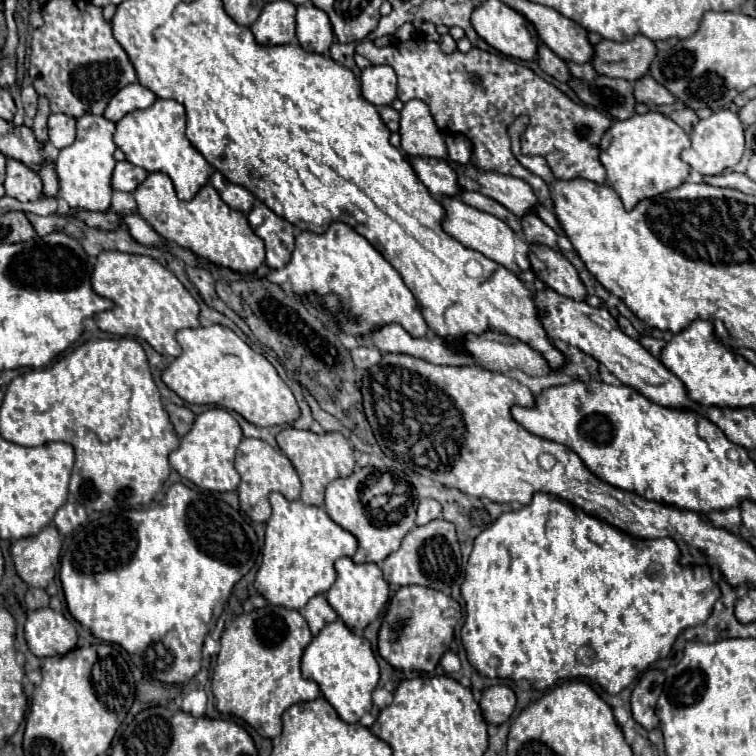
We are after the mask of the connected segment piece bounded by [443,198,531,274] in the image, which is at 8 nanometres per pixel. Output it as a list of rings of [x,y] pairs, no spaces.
[[[443,198],[443,208],[447,212],[447,218],[443,222],[443,228],[449,236],[457,238],[465,248],[477,250],[483,256],[495,260],[497,264],[505,266],[507,270],[521,274],[521,272],[529,272],[531,264],[529,264],[529,244],[525,240],[521,240],[503,220],[495,218],[493,214],[481,212],[481,210],[473,210],[471,206],[465,206],[465,202],[461,202],[459,198]]]

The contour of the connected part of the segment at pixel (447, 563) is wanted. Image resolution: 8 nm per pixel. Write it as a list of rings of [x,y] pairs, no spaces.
[[[433,520],[425,526],[415,526],[403,540],[401,548],[389,554],[381,564],[383,578],[389,578],[389,584],[407,586],[419,584],[443,594],[451,594],[451,586],[461,578],[461,550],[455,536],[455,526],[447,520]]]

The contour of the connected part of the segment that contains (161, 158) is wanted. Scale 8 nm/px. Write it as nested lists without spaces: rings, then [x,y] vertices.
[[[157,100],[147,110],[135,110],[123,116],[117,124],[115,144],[123,150],[127,160],[147,172],[163,172],[173,180],[177,198],[191,200],[207,182],[213,168],[193,148],[185,136],[185,108],[175,100]]]

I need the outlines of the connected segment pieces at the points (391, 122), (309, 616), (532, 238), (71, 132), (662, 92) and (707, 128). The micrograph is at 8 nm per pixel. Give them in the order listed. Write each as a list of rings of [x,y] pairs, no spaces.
[[[379,106],[377,108],[379,110],[379,116],[383,118],[383,122],[387,124],[387,128],[391,130],[391,132],[397,132],[399,130],[399,112],[397,110],[393,110],[391,106]]]
[[[325,596],[311,598],[307,602],[307,606],[301,608],[301,616],[307,620],[313,636],[317,636],[323,626],[327,626],[329,622],[335,622],[337,620],[335,610],[329,606],[329,602],[325,600]]]
[[[527,214],[521,218],[521,224],[523,224],[523,234],[527,238],[527,242],[531,244],[543,244],[543,246],[549,246],[549,248],[557,248],[557,234],[535,214]]]
[[[51,114],[49,116],[49,142],[55,148],[65,148],[75,142],[75,124],[77,120],[67,114]]]
[[[643,76],[641,80],[635,82],[635,98],[637,102],[647,104],[649,108],[677,102],[677,98],[673,98],[673,94],[665,90],[665,86],[661,86],[659,82],[653,82],[651,76]]]
[[[719,110],[713,112],[709,118],[697,122],[697,126],[691,132],[691,146],[681,152],[681,160],[687,162],[693,170],[705,176],[713,176],[721,174],[725,168],[735,166],[743,156],[743,146],[745,146],[743,124],[739,122],[737,114],[731,110]]]

